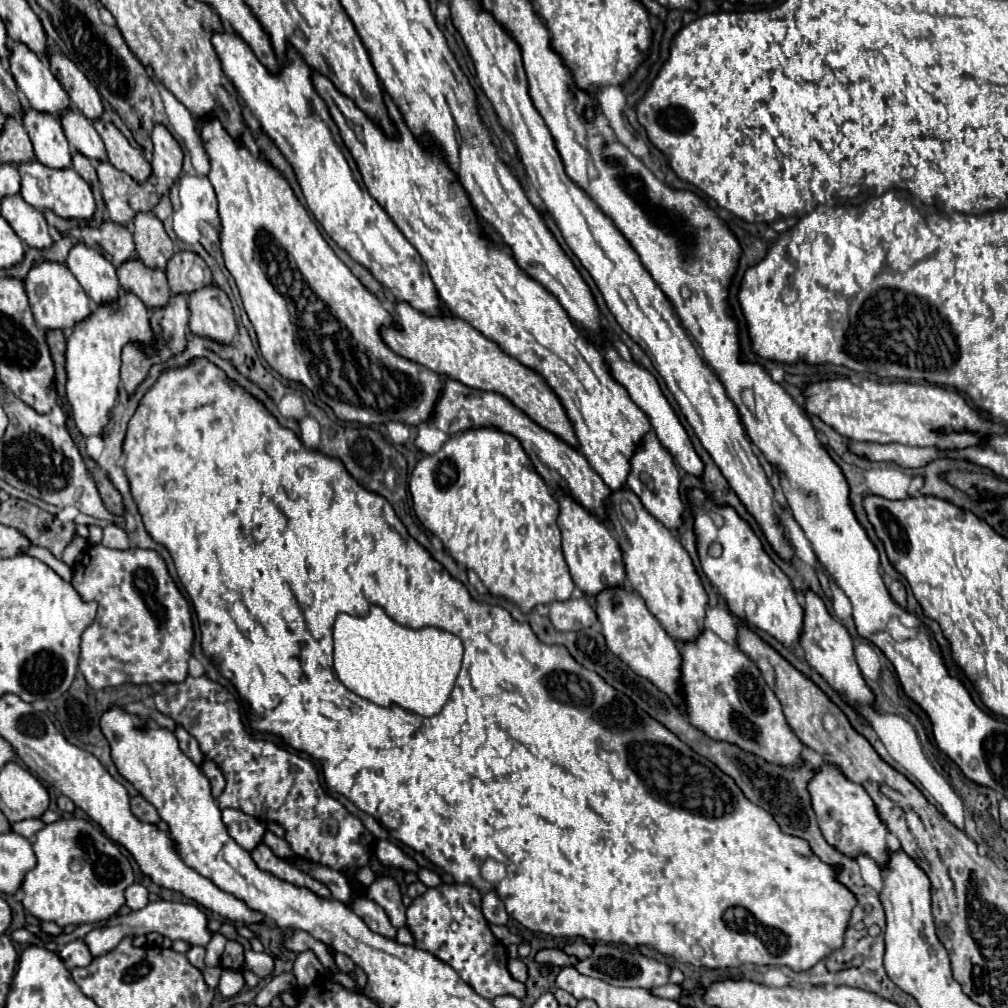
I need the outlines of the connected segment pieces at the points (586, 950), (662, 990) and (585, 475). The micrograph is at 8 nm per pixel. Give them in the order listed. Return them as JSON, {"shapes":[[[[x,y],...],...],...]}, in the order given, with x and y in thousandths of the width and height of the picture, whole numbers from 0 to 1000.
{"shapes":[[[[569,935],[569,937],[563,937],[563,938],[560,940],[560,944],[562,944],[562,946],[569,946],[569,948],[573,948],[575,952],[581,952],[581,950],[587,946],[587,938],[581,937],[581,935]]],[[[661,976],[661,978],[649,980],[647,986],[655,988],[655,990],[663,990],[663,992],[675,992],[677,990],[677,978],[673,978],[673,976]]],[[[446,375],[446,377],[442,377],[438,393],[437,393],[435,401],[433,401],[433,407],[431,407],[431,413],[429,413],[429,421],[433,425],[437,425],[438,429],[442,429],[444,433],[460,429],[460,427],[468,427],[468,425],[482,425],[482,423],[512,433],[516,437],[520,448],[528,456],[532,468],[538,472],[538,476],[542,480],[546,480],[548,484],[560,484],[560,486],[563,486],[571,494],[571,498],[575,498],[581,506],[585,506],[593,514],[601,516],[599,498],[601,498],[601,494],[603,494],[603,490],[607,486],[587,466],[587,462],[577,452],[577,448],[571,446],[569,442],[562,440],[552,431],[548,431],[548,429],[540,427],[538,423],[534,423],[530,417],[526,417],[518,407],[514,407],[498,391],[472,387],[472,385],[460,383],[458,379]]]]}

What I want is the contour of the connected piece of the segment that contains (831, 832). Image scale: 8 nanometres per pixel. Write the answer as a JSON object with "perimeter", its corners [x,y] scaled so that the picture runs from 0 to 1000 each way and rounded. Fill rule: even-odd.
{"perimeter":[[[817,756],[802,776],[802,786],[806,790],[806,802],[810,806],[813,823],[823,839],[845,851],[849,851],[851,847],[861,847],[871,857],[881,855],[879,819],[871,812],[865,792],[853,778],[841,774],[831,760]]]}

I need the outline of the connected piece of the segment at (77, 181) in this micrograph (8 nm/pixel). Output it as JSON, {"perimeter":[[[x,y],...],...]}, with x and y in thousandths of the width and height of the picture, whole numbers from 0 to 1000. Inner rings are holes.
{"perimeter":[[[38,159],[32,161],[24,161],[18,163],[18,171],[20,171],[20,192],[22,196],[32,202],[36,208],[44,210],[54,208],[58,214],[62,216],[77,216],[77,218],[87,218],[93,212],[93,194],[91,188],[87,185],[87,181],[73,169],[73,167],[48,167],[44,163],[40,163]]]}

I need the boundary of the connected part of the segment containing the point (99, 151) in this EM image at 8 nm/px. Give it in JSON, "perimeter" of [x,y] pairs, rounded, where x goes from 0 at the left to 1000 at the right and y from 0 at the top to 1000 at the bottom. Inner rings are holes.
{"perimeter":[[[67,107],[67,111],[63,111],[63,115],[60,115],[60,121],[62,121],[62,129],[67,137],[69,147],[77,149],[85,157],[105,159],[103,141],[99,139],[91,121],[83,113],[79,113],[73,107]]]}

